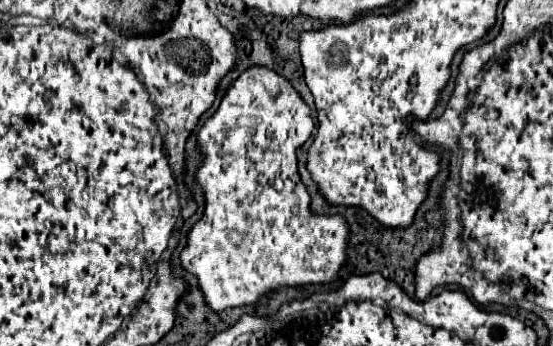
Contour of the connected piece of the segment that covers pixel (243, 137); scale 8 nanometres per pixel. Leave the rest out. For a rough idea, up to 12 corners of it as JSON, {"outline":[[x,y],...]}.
{"outline":[[257,65],[199,129],[205,211],[179,257],[209,309],[331,283],[311,109]]}

